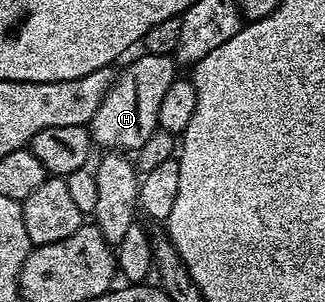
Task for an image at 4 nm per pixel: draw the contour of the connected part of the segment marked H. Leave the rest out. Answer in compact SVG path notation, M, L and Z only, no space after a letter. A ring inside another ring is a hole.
M169 54L166 55L142 55L139 59L134 59L122 72L113 76L110 87L104 93L104 97L100 101L100 107L96 109L96 113L92 116L88 124L90 138L95 144L98 143L102 149L117 149L122 153L137 152L140 145L144 145L144 141L148 141L148 137L152 137L154 131L159 130L158 114L160 113L160 97L164 97L164 93L168 89L168 85L172 85L172 81L176 77L176 63Z

